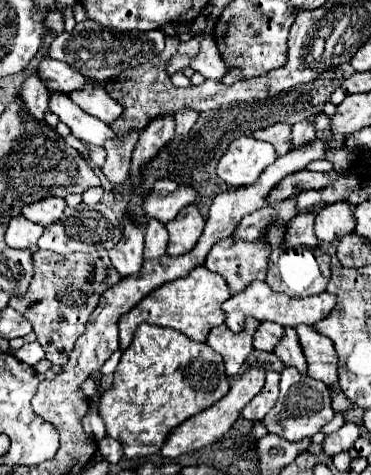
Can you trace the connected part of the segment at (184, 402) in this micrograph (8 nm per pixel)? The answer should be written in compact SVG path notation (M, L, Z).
M145 323L137 327L113 375L113 387L101 395L99 417L105 421L107 435L123 445L129 459L157 453L177 425L205 411L229 391L223 359L207 343L193 343L175 329Z

